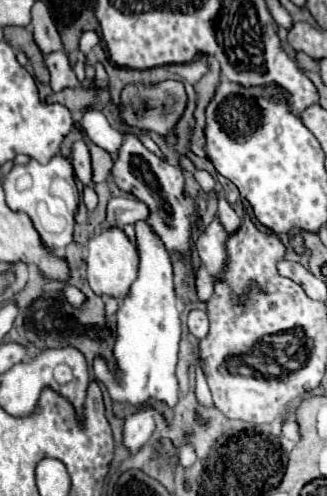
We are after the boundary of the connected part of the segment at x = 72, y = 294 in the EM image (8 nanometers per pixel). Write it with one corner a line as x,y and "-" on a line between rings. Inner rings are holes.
66,286
66,288
62,290
62,294
64,294
64,298
68,300
68,304
74,306
74,308
80,308
80,306
86,302
86,296
84,296
76,286

